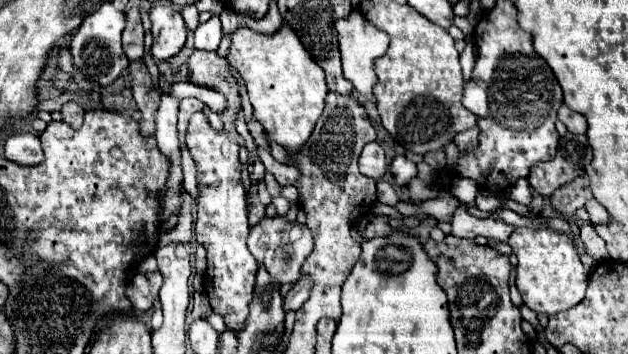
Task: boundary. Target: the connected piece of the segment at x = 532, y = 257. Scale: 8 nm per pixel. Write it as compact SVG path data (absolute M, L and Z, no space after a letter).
M517 227L515 233L507 241L519 259L517 265L517 289L523 297L523 303L535 313L555 315L575 307L585 297L587 289L587 269L583 267L577 251L573 249L573 241L569 235L553 231L553 229L525 229Z

